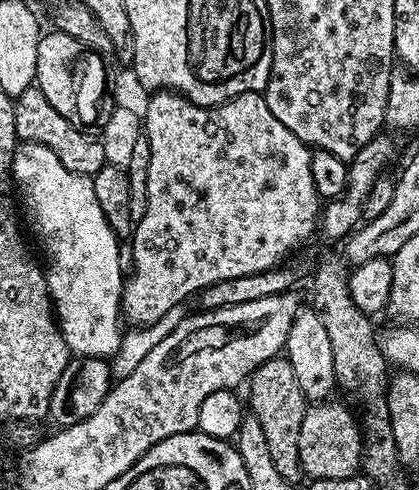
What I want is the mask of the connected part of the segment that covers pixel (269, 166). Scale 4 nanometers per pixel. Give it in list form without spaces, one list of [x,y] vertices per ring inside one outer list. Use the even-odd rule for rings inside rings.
[[[160,90],[150,97],[147,104],[147,113],[141,116],[142,131],[149,138],[149,186],[145,186],[147,205],[145,214],[137,221],[133,228],[131,243],[131,264],[129,260],[129,275],[123,285],[123,306],[121,316],[136,328],[146,328],[148,324],[157,322],[157,318],[165,318],[169,310],[180,307],[193,294],[198,294],[204,288],[213,286],[225,279],[241,278],[242,275],[253,275],[259,272],[267,272],[278,269],[287,252],[299,248],[311,236],[311,231],[316,231],[317,221],[321,213],[321,197],[313,186],[313,170],[311,169],[312,149],[289,130],[289,126],[281,126],[277,122],[273,110],[269,110],[266,95],[257,92],[246,92],[227,100],[223,104],[215,104],[212,108],[206,108],[200,104],[194,104],[191,100],[177,92]]]

